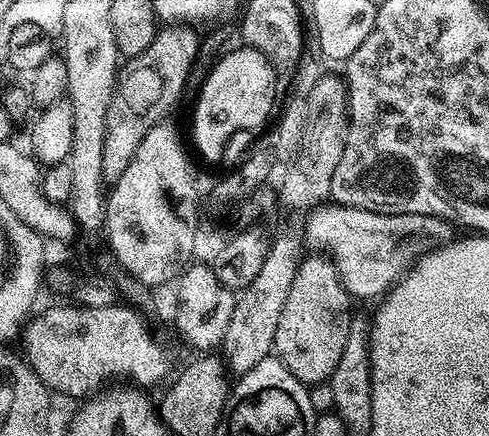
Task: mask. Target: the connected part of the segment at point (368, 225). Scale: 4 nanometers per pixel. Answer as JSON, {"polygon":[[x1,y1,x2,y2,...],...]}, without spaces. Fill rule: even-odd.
{"polygon":[[323,204,309,211,308,218,311,236,326,246,325,251,337,266,342,285,355,299,377,299,385,295,407,273,412,259,427,248,437,247,448,229,444,218,427,218,424,214,377,214,337,204]]}

